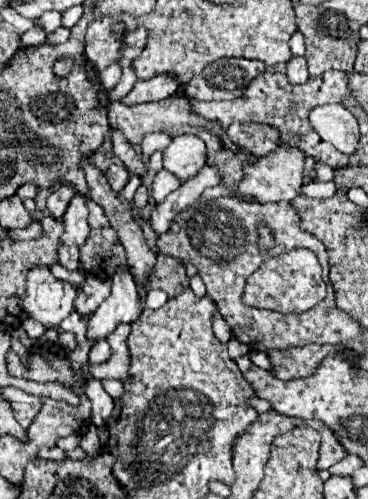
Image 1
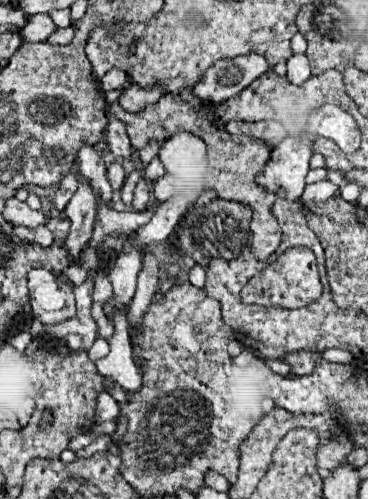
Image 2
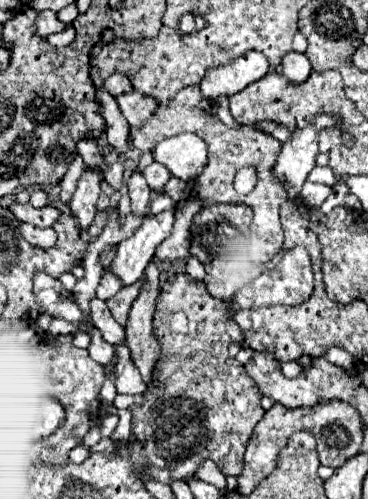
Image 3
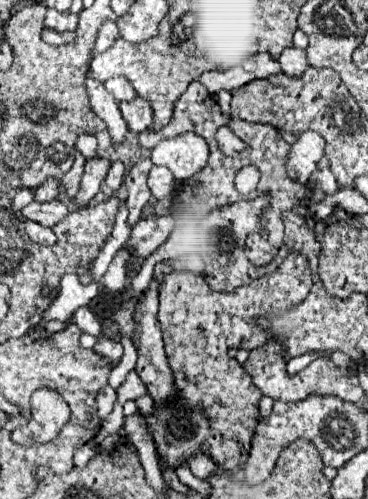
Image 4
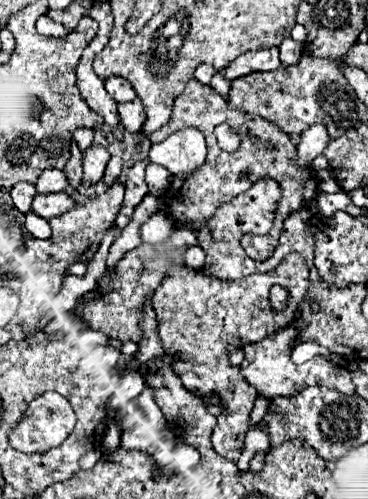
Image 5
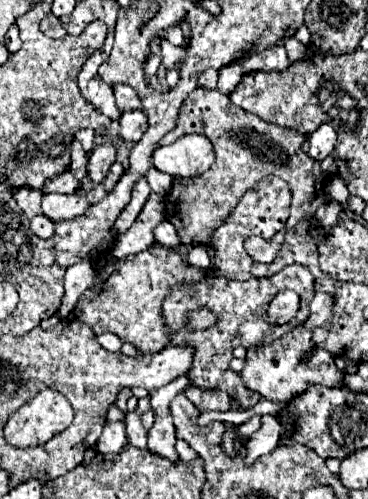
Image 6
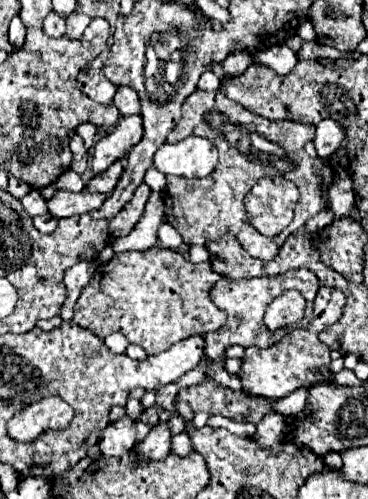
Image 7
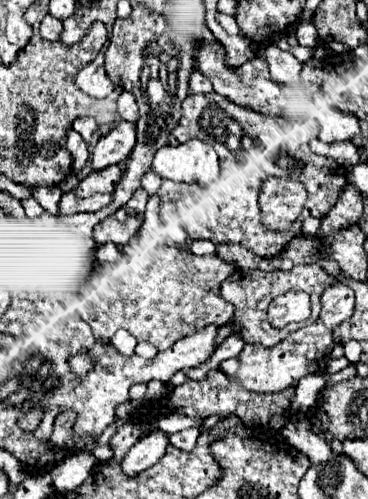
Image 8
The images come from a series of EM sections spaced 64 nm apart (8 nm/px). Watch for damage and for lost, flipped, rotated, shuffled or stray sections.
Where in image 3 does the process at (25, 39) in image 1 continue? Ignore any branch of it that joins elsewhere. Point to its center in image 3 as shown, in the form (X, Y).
(47, 23)

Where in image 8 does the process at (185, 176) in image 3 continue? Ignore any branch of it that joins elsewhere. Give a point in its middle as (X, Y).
(194, 162)

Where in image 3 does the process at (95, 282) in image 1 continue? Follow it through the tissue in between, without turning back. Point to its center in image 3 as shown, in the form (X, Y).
(109, 286)

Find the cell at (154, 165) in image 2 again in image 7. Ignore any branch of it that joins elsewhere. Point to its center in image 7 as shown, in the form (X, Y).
(157, 182)

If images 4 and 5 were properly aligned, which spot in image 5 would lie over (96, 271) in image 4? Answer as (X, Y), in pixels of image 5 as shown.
(93, 267)

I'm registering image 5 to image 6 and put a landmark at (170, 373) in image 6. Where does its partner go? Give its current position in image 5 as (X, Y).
(167, 369)

